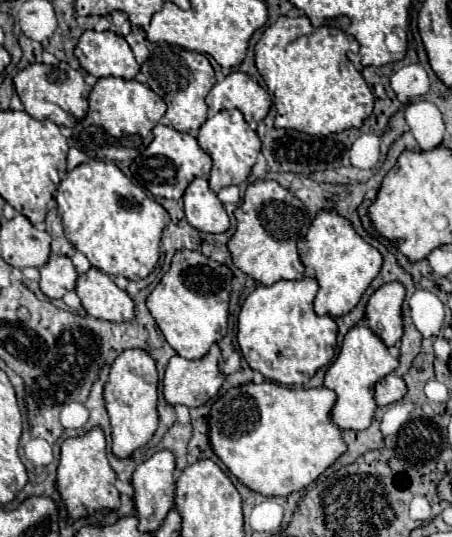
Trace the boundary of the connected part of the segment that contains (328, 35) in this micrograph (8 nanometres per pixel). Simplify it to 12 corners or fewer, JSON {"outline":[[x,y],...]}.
{"outline":[[280,16],[256,44],[276,128],[360,128],[354,36]]}

